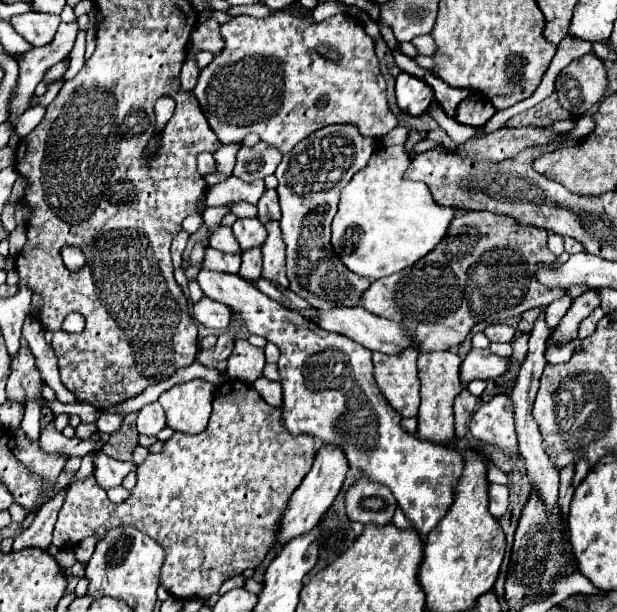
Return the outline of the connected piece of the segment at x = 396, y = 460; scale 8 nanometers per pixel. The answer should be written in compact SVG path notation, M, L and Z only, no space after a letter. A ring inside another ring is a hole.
M201 271L201 289L211 299L217 299L231 307L237 315L241 315L241 321L253 335L263 335L267 341L275 343L281 351L279 357L279 375L283 385L283 415L281 423L291 435L311 435L321 445L337 445L343 449L345 459L349 461L349 467L355 467L363 473L363 477L369 477L371 481L383 483L391 489L397 503L401 503L401 509L405 511L411 525L419 531L419 535L425 539L427 533L447 515L449 507L453 505L455 487L459 483L461 471L463 471L463 455L459 449L437 445L425 439L419 439L411 433L405 433L401 427L401 415L393 411L385 403L385 397L379 393L375 379L373 379L373 363L371 363L371 351L361 347L359 343L353 343L351 339L345 339L345 335L337 335L333 331L325 331L317 327L315 323L309 323L299 311L289 311L289 307L281 307L281 303L269 299L253 283L247 279L241 279L241 275L225 275L217 271Z

